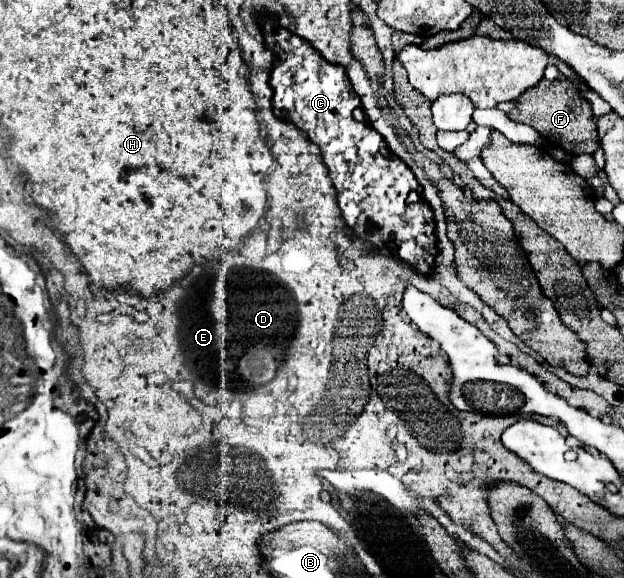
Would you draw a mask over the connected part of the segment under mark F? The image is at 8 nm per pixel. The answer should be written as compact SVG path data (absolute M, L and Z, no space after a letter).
M569 79L539 81L539 85L535 85L535 89L527 89L527 93L523 93L523 97L519 97L519 101L515 101L515 109L509 111L507 117L517 123L531 125L535 131L541 133L541 137L545 141L549 141L551 145L555 145L571 155L593 153L599 145L591 105L587 99L579 97L577 87Z

